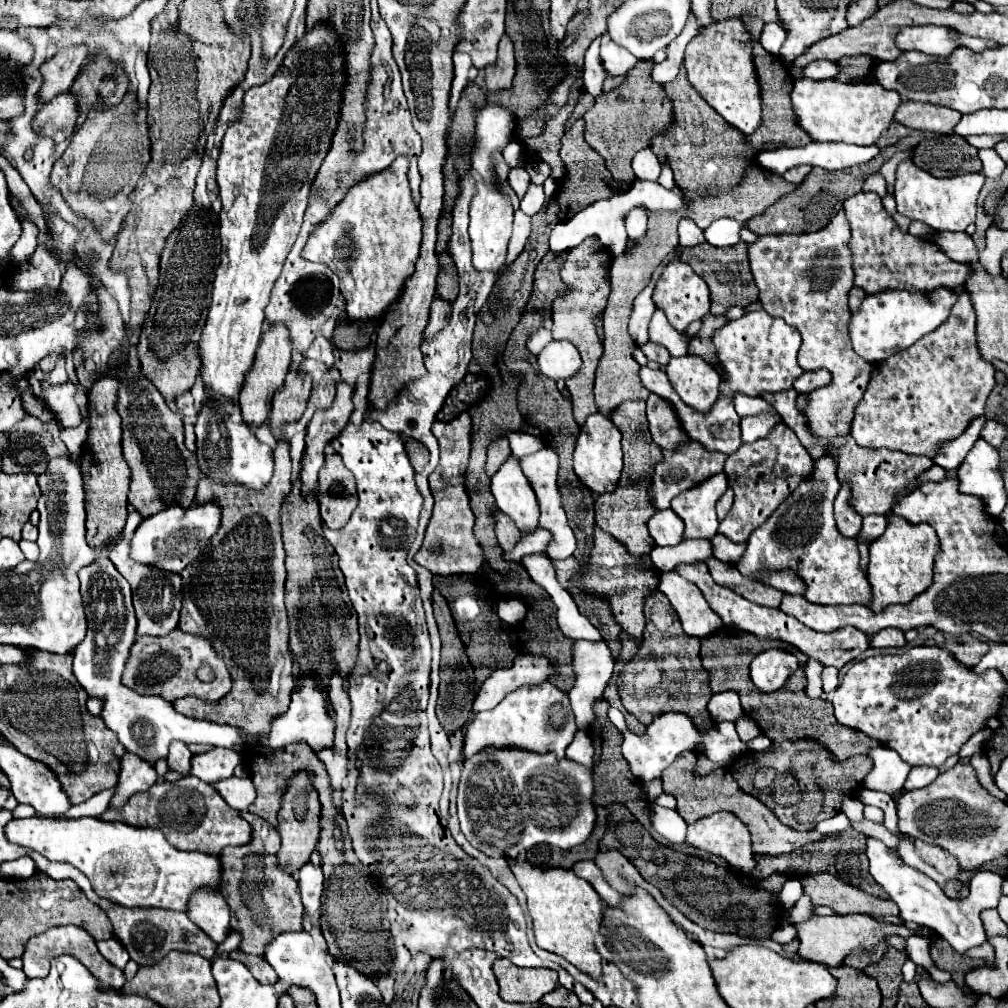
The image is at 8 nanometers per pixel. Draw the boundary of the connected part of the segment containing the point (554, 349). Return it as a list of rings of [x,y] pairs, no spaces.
[[[552,341],[540,351],[536,361],[540,371],[548,375],[552,381],[570,379],[580,371],[580,365],[582,365],[578,349],[568,341]]]

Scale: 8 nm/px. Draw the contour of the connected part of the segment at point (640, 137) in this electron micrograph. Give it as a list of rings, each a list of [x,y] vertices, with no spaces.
[[[640,59],[634,69],[628,71],[624,83],[606,95],[600,95],[594,107],[584,115],[586,143],[606,159],[606,167],[614,179],[620,181],[634,179],[630,161],[636,151],[646,149],[656,133],[666,133],[668,125],[672,125],[672,101],[666,99],[668,95],[660,91],[656,81],[648,81],[648,77],[652,77],[652,65],[652,59]]]

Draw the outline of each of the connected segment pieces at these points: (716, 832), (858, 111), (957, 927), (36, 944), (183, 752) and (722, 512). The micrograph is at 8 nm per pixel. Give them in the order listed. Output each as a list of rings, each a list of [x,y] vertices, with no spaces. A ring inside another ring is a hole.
[[[716,813],[716,815],[708,815],[708,817],[702,817],[700,821],[688,825],[688,837],[686,837],[686,843],[690,843],[692,847],[698,847],[702,851],[708,851],[708,853],[714,853],[718,857],[724,857],[732,867],[740,869],[744,875],[750,875],[758,861],[756,861],[756,855],[752,851],[752,839],[748,835],[748,829],[744,827],[742,821],[738,821],[736,815],[732,813]]]
[[[796,79],[794,89],[792,89],[792,107],[796,111],[798,123],[810,133],[814,141],[844,141],[844,143],[854,143],[854,145],[872,145],[878,141],[882,131],[890,127],[894,121],[894,113],[900,107],[900,93],[884,89],[880,83],[838,83],[836,79],[824,79],[824,81],[814,81],[814,79]]]
[[[868,839],[868,859],[870,859],[870,873],[872,877],[886,889],[890,899],[900,907],[900,917],[904,921],[914,921],[918,925],[926,925],[934,929],[942,939],[946,939],[956,953],[966,953],[972,947],[980,947],[986,941],[984,925],[980,921],[980,913],[984,907],[996,907],[1002,896],[1001,886],[1003,878],[992,871],[976,871],[970,881],[970,895],[962,901],[952,901],[944,897],[940,885],[926,877],[924,873],[892,859],[888,855],[888,847],[876,839]]]
[[[68,925],[68,927],[52,927],[48,929],[46,933],[42,935],[36,935],[32,937],[28,943],[26,943],[26,951],[24,951],[24,973],[28,977],[46,977],[48,971],[50,971],[50,961],[58,955],[72,955],[76,959],[80,959],[88,969],[90,973],[100,981],[102,989],[120,989],[124,983],[126,983],[126,975],[122,969],[116,969],[112,967],[98,951],[96,947],[96,941],[92,941],[92,935],[88,935],[84,929],[76,927],[76,925]]]
[[[180,741],[170,745],[170,753],[168,753],[168,765],[170,769],[176,769],[176,773],[184,773],[188,775],[188,769],[192,769],[190,761],[192,761],[192,753],[188,751],[188,747]]]
[[[729,487],[716,504],[718,520],[721,521],[730,511],[734,501],[734,492]]]

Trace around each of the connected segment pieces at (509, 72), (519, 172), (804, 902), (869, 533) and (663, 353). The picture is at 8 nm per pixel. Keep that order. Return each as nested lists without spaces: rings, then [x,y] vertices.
[[[504,35],[498,47],[498,61],[490,67],[484,69],[486,71],[486,87],[488,91],[504,91],[512,87],[512,77],[514,77],[514,45],[512,41]]]
[[[516,167],[516,169],[510,169],[508,173],[508,181],[512,185],[512,189],[518,193],[518,197],[522,197],[530,185],[530,175],[526,169],[522,167]]]
[[[802,895],[800,901],[796,903],[794,909],[790,909],[790,917],[792,917],[792,923],[800,923],[800,921],[806,921],[814,915],[814,905],[810,901],[810,897]]]
[[[872,513],[868,517],[864,517],[862,523],[862,531],[858,535],[858,539],[868,539],[874,541],[876,537],[880,537],[884,533],[884,529],[888,527],[888,515],[880,515],[880,513]]]
[[[650,340],[640,347],[649,361],[656,361],[661,366],[666,366],[671,358],[668,350],[662,346],[652,343]]]

